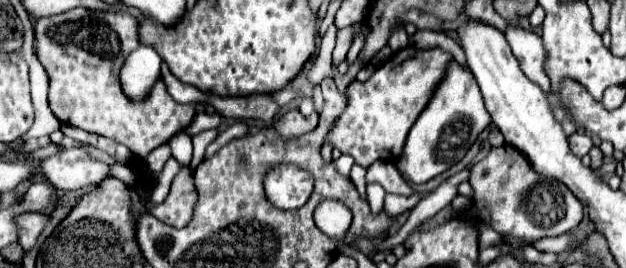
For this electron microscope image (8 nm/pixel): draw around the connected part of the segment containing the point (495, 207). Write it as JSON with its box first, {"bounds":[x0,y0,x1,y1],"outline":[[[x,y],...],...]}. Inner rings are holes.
{"bounds":[470,143,582,243],"outline":[[[508,143],[492,149],[482,161],[470,167],[470,185],[480,221],[502,235],[512,235],[528,243],[568,233],[582,219],[580,199],[564,183],[538,175],[530,161]]]}

